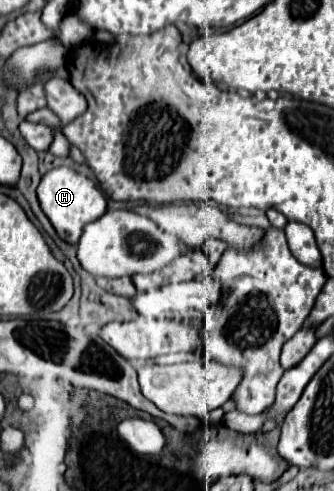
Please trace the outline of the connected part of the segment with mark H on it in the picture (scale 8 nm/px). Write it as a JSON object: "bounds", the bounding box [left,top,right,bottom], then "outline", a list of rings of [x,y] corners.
{"bounds":[38,167,106,245],"outline":[[[56,167],[42,177],[42,181],[38,185],[38,199],[40,199],[40,207],[42,207],[44,215],[50,219],[56,233],[70,245],[78,243],[86,223],[96,221],[98,217],[102,217],[106,213],[104,193],[90,179],[86,179],[84,175],[80,175],[68,167]]]}

